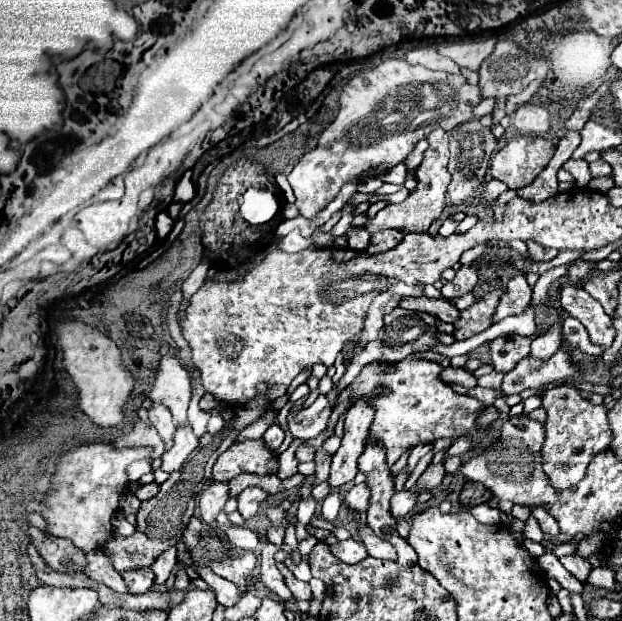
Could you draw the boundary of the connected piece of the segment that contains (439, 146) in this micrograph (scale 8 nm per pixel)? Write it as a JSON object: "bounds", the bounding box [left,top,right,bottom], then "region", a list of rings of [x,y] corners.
{"bounds":[363,130,449,234],"region":[[[435,130],[427,136],[429,150],[425,152],[423,162],[415,170],[417,188],[401,202],[401,204],[389,204],[381,212],[377,212],[373,218],[367,218],[363,222],[363,228],[369,234],[375,234],[379,230],[401,230],[405,234],[409,232],[427,232],[433,220],[439,220],[445,206],[447,206],[447,186],[449,186],[449,172],[447,172],[447,158],[449,158],[449,134],[445,130]]]}

